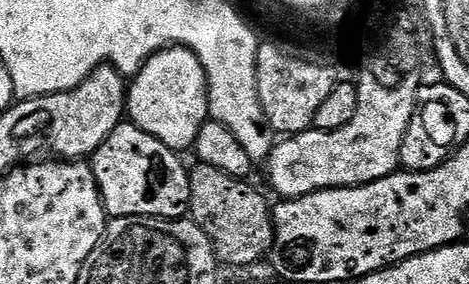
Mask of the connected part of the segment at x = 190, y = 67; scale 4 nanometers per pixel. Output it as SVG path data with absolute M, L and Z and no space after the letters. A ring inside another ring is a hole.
M168 46L150 55L150 59L133 75L128 86L126 109L129 121L148 136L156 136L175 152L189 151L200 128L210 118L210 90L200 60L187 46Z

